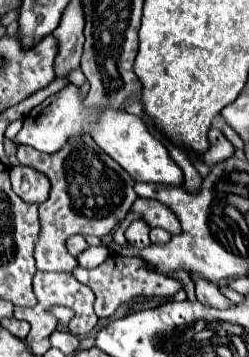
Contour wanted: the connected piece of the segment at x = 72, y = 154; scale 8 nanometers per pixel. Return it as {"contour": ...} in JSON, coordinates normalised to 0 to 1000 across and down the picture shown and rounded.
{"contour":[[[353,381],[289,387],[225,431],[161,431],[112,409],[72,415],[88,465],[169,482],[201,515],[201,555],[161,571],[161,661],[145,672],[145,751],[177,762],[289,762],[313,739],[265,700],[265,672],[289,655],[426,661],[522,594],[530,566],[554,555],[538,538],[546,504],[482,471],[402,409],[361,398]]]}

